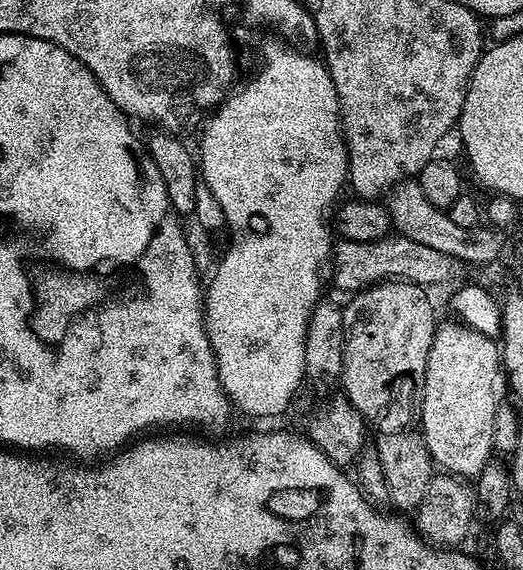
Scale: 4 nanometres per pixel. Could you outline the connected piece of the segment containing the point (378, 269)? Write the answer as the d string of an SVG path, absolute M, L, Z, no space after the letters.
M387 235L378 241L339 240L332 249L333 261L334 285L338 289L347 289L350 295L383 281L407 281L431 287L446 282L458 268L454 258L401 235Z

